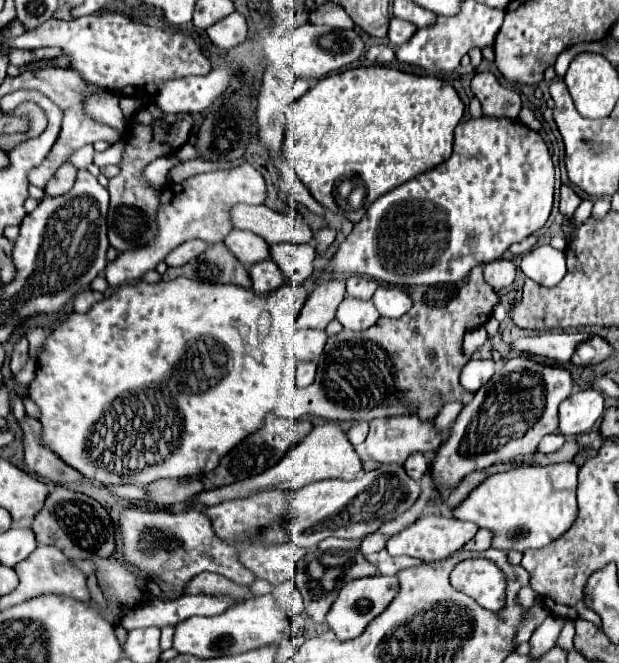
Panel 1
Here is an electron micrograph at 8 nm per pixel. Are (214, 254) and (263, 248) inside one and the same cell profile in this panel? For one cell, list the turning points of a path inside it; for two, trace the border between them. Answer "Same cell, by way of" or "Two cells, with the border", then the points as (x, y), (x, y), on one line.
Two cells, with the border (223, 243), (244, 266), (248, 267)

